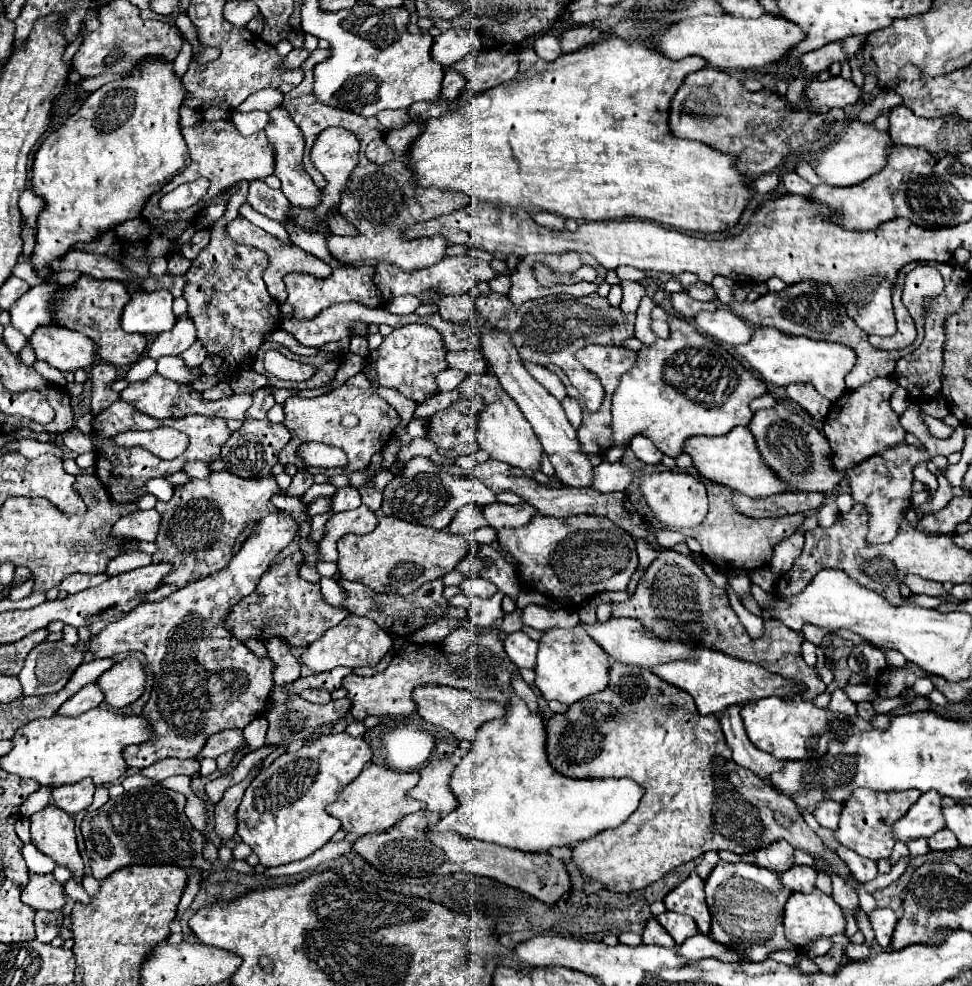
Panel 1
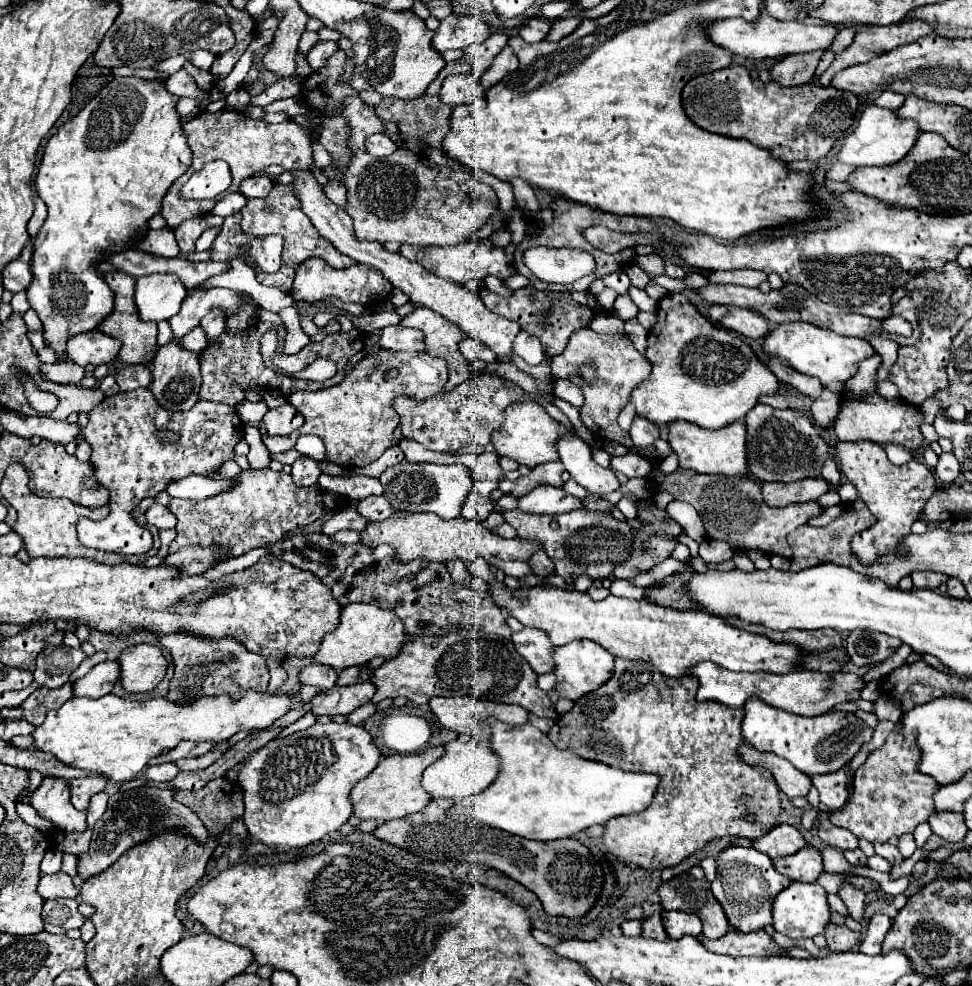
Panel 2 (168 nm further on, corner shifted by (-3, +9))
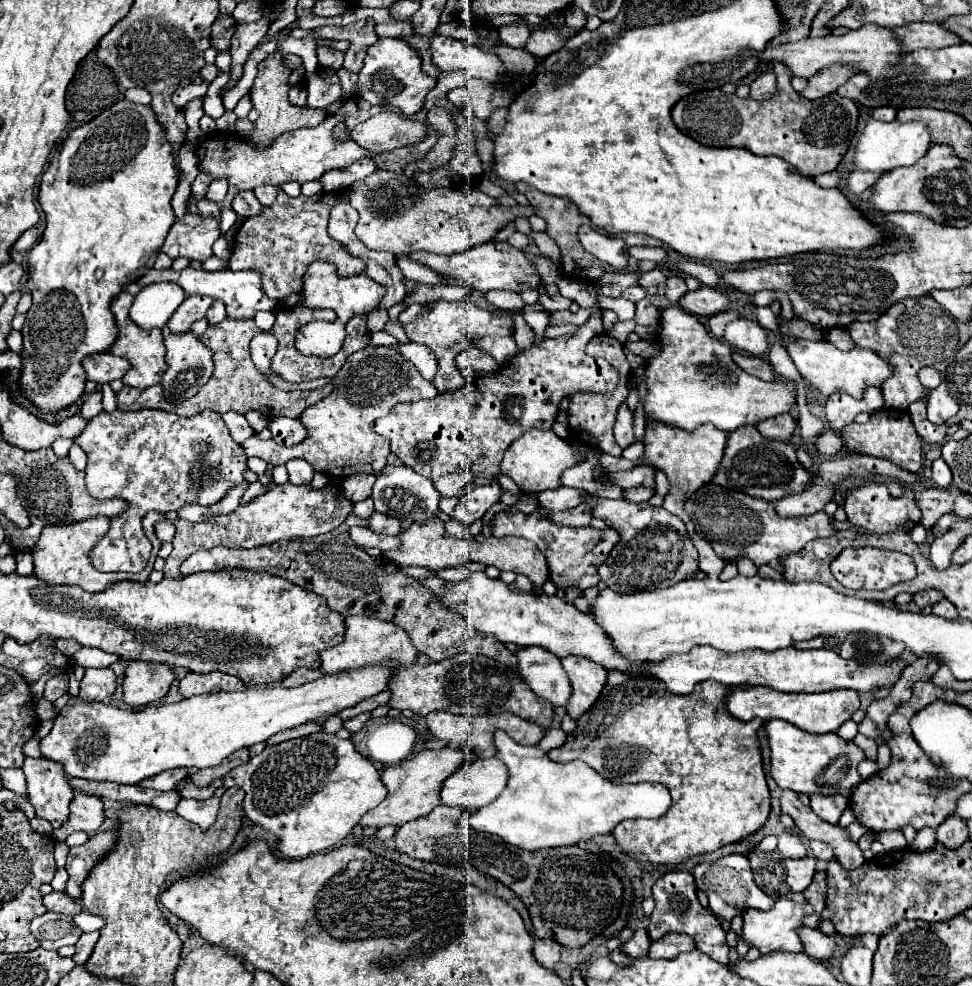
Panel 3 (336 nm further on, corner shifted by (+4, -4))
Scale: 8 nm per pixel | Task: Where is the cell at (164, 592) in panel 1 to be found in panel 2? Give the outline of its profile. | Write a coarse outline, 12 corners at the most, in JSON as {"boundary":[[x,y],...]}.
{"boundary":[[267,547],[250,550],[201,574],[209,580],[244,570],[268,555]]}

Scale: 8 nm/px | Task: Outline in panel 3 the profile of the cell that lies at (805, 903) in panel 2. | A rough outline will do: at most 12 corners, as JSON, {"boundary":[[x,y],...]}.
{"boundary":[[780,897],[746,911],[744,939],[766,951],[802,951],[804,905]]}

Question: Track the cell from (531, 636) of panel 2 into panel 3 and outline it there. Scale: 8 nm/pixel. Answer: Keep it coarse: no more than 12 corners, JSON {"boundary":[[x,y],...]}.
{"boundary":[[542,647],[516,653],[518,673],[552,705],[566,705],[570,681]]}

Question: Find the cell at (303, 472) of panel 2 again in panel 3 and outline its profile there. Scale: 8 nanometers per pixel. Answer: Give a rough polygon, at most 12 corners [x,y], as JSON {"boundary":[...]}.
{"boundary":[[290,459],[286,469],[292,485],[310,485],[314,469],[304,459]]}

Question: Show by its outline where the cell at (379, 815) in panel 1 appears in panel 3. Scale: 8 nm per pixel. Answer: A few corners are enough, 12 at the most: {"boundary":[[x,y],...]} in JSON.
{"boundary":[[424,749],[386,767],[388,795],[360,827],[400,827],[440,803],[470,751]]}

